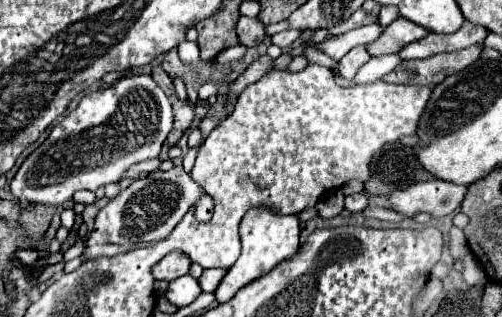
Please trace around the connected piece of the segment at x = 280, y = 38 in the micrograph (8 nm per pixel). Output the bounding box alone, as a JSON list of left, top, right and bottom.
[271,31,301,49]

